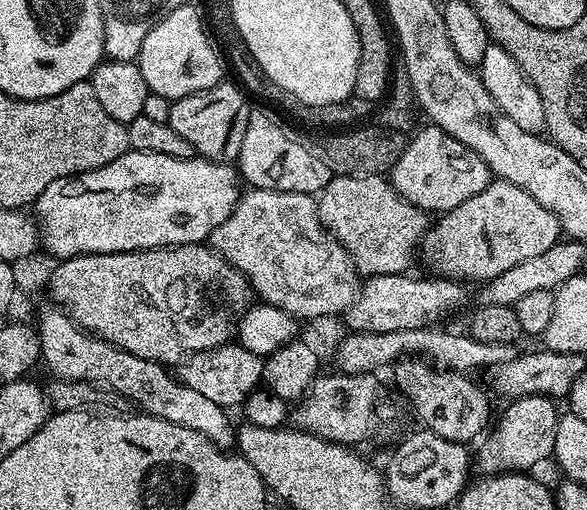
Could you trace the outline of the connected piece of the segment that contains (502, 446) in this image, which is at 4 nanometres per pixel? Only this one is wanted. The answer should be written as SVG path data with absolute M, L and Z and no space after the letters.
M524 395L507 404L504 416L496 425L496 432L484 443L480 451L480 463L488 473L524 473L535 463L553 458L554 437L558 437L558 421L561 412L556 411L557 400L547 395Z

